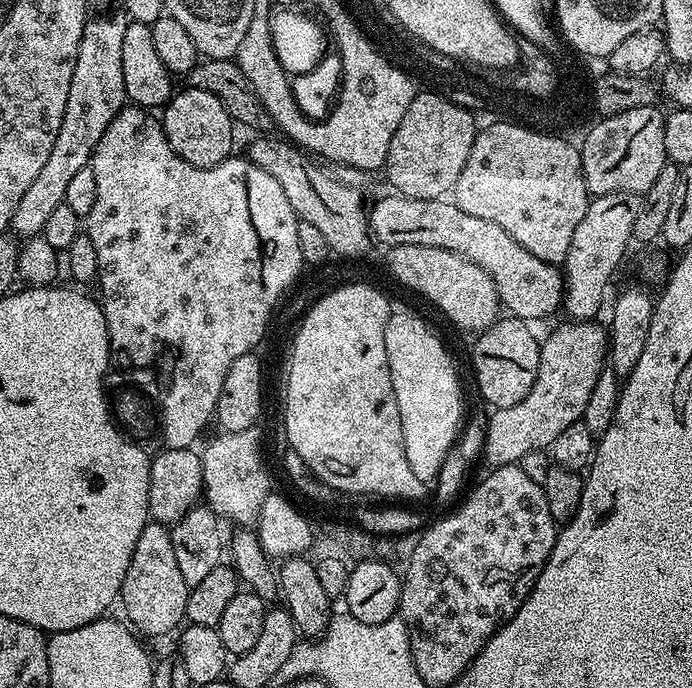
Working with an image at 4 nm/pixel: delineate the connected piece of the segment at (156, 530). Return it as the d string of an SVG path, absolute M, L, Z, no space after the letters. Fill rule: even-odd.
M150 520L138 536L130 567L120 587L119 599L121 605L124 604L127 621L142 634L162 636L170 633L185 621L189 587L179 573L169 527Z

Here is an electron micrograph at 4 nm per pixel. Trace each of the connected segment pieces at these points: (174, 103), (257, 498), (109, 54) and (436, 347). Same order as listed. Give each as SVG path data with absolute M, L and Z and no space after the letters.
M191 86L185 89L185 92L177 91L163 109L164 133L177 156L196 168L212 168L233 155L233 118L214 94Z
M256 428L244 432L221 431L200 456L202 478L204 479L203 499L207 507L225 521L233 520L236 526L252 526L260 517L262 502L270 494L268 472L264 469L264 460L260 457L260 440L256 437Z
M116 11L93 15L96 17L93 20L91 17L84 25L78 58L74 62L74 78L70 78L70 98L66 98L66 114L62 114L62 126L58 130L58 138L54 138L54 150L50 150L50 158L46 158L38 178L34 178L26 194L22 194L22 202L18 202L10 221L11 231L17 237L39 237L43 233L50 213L63 204L68 183L76 171L91 165L94 150L102 134L106 134L106 126L110 126L120 109L125 107L122 34L126 34L130 21L123 11Z
M406 310L389 313L385 345L410 470L419 481L433 483L443 460L457 442L464 422L462 392L454 362L429 324Z

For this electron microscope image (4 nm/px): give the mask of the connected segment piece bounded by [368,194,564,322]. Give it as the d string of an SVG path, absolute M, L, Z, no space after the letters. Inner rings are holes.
M399 194L384 196L376 205L371 205L368 213L368 226L373 237L376 236L384 246L409 244L410 246L434 246L442 250L456 252L462 258L482 266L494 282L500 303L508 308L513 317L525 322L544 320L557 311L564 303L564 273L555 264L534 258L498 222L486 218L474 218L466 214L451 199L410 198Z

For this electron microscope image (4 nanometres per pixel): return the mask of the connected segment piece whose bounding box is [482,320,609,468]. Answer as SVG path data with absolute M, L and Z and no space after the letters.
M592 320L567 323L554 329L548 337L543 337L538 378L534 378L530 394L526 394L526 398L522 398L518 406L497 408L487 417L482 456L489 460L489 465L501 468L507 464L519 464L526 454L551 449L554 438L558 438L558 434L562 434L566 426L581 423L586 402L590 402L590 390L594 390L594 382L598 382L601 372L606 368L606 357L609 355L608 333Z

